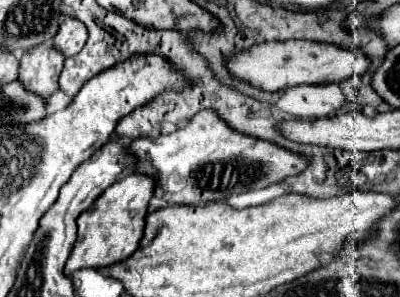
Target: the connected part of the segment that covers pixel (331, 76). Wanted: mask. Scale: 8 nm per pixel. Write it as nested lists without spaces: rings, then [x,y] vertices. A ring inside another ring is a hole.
[[[307,39],[261,43],[229,59],[229,71],[235,77],[249,81],[251,85],[257,85],[265,91],[287,89],[299,83],[341,83],[353,75],[363,75],[369,67],[371,59],[361,49],[357,51],[333,43],[307,41]]]

